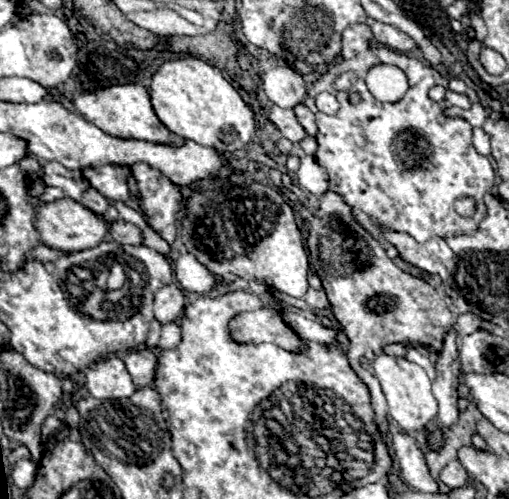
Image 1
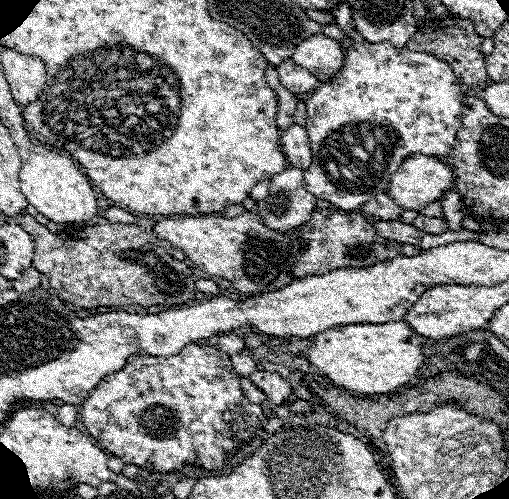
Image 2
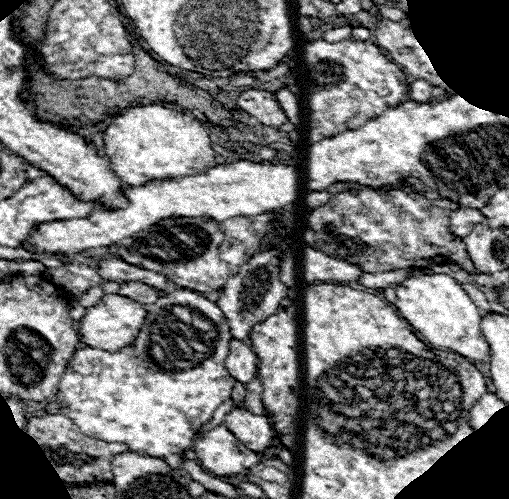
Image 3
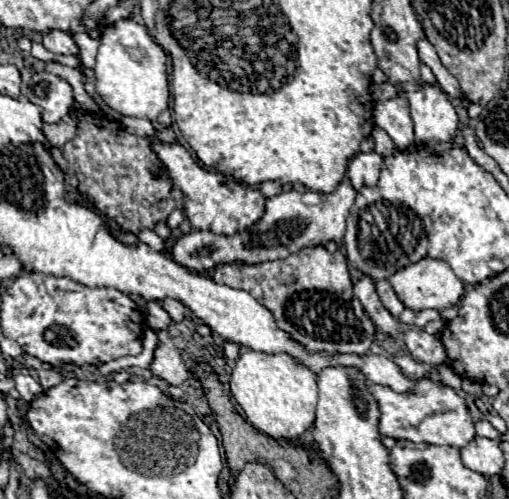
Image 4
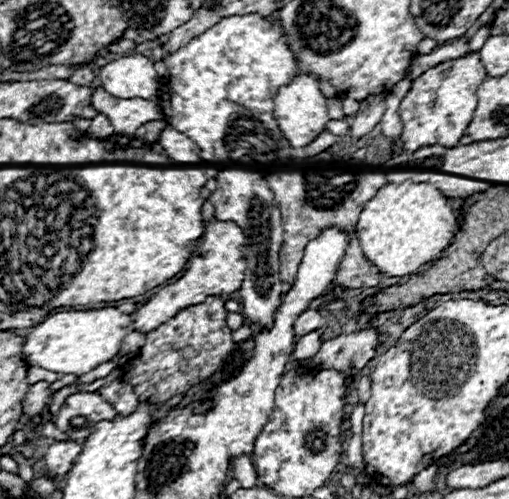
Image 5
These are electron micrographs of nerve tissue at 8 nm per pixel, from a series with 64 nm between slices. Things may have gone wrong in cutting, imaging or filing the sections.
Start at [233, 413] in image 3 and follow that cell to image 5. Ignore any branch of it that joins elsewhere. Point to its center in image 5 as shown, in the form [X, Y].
[127, 116]

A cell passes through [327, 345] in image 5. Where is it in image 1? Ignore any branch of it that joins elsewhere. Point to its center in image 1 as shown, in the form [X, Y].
[286, 122]

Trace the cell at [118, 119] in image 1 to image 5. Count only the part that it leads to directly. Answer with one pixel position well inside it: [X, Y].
[437, 111]

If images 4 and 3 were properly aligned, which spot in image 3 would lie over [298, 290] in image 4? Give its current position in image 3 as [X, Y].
[213, 248]

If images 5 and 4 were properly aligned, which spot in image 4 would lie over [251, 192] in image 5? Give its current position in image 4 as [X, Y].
[294, 227]

